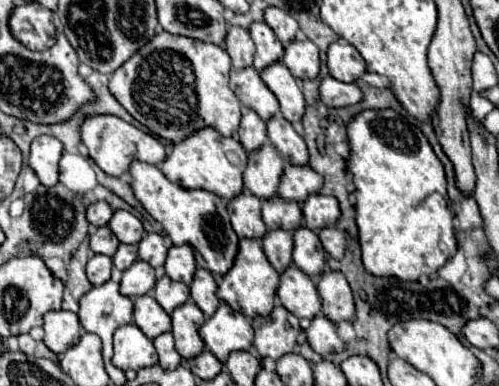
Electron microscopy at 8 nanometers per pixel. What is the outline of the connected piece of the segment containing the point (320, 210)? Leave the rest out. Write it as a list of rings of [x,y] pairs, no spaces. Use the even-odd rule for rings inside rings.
[[[310,195],[302,203],[302,213],[304,213],[304,225],[312,231],[332,227],[336,225],[340,217],[340,205],[336,197],[326,197],[326,195]]]

